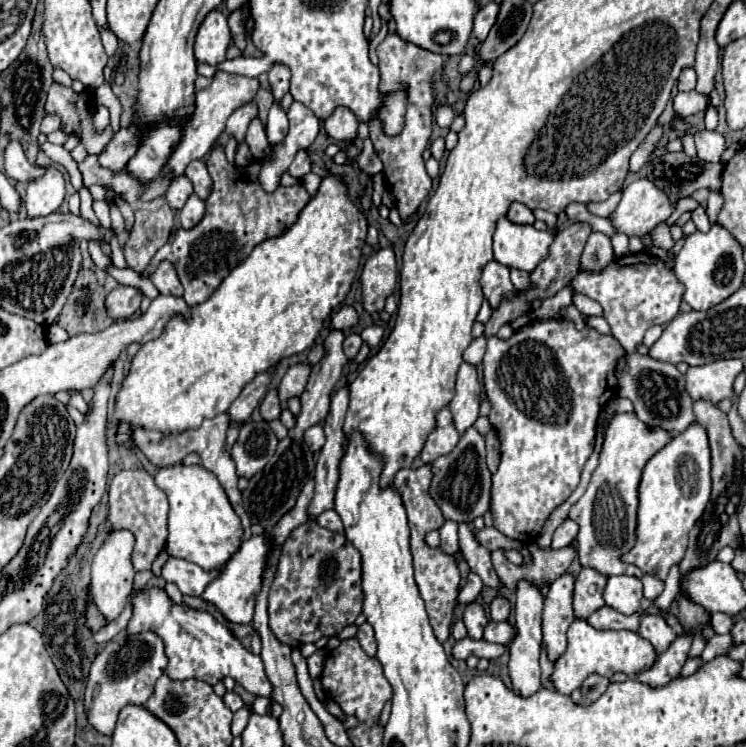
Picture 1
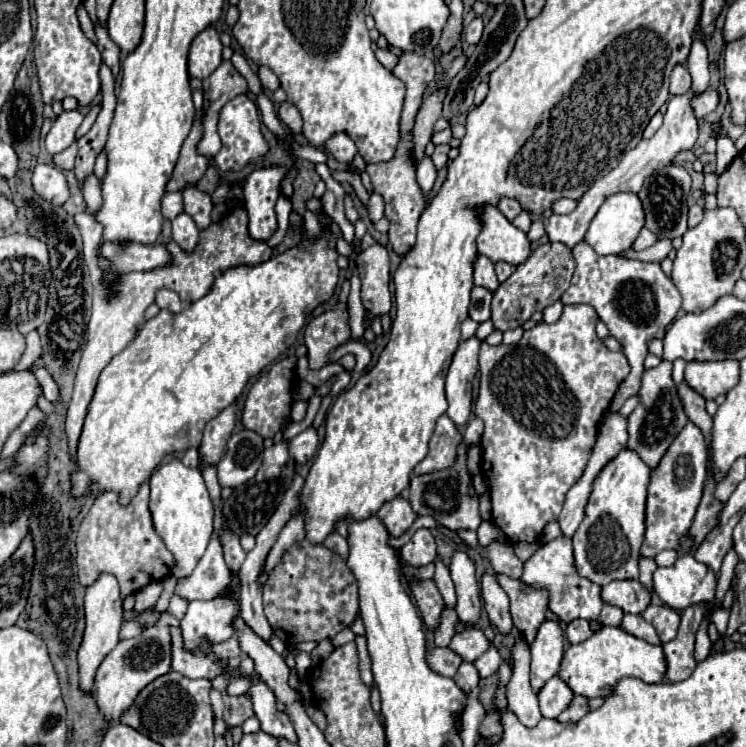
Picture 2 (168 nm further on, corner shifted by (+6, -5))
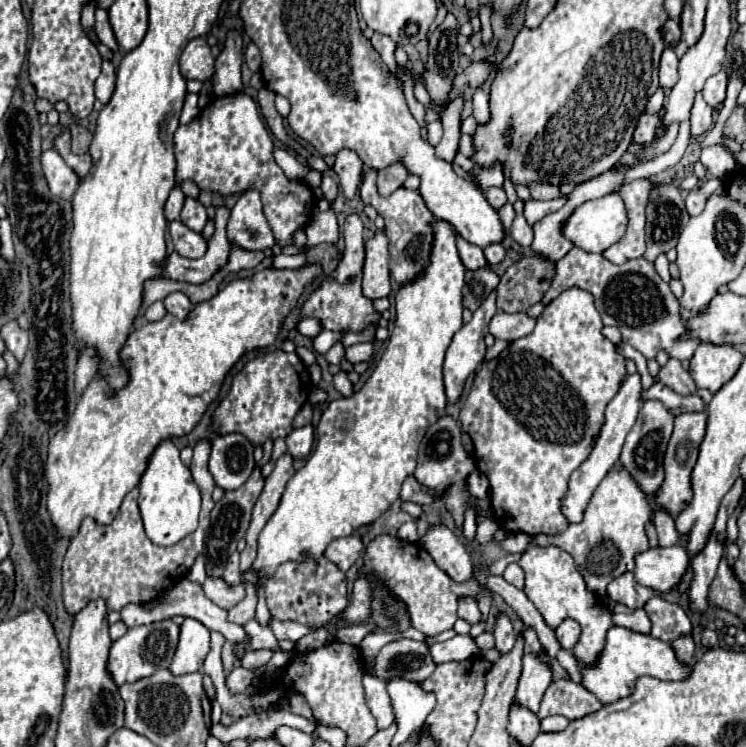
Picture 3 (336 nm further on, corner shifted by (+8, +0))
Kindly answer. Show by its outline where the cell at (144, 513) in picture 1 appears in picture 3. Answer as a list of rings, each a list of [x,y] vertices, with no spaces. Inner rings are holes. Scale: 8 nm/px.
[[[200,441],[194,447],[194,459],[190,471],[202,495],[202,511],[198,529],[188,537],[184,537],[180,543],[170,547],[160,547],[146,537],[138,509],[138,487],[134,487],[124,497],[124,503],[118,515],[114,517],[112,525],[108,527],[98,525],[92,519],[86,519],[82,523],[78,535],[68,545],[68,553],[62,565],[62,597],[66,613],[76,615],[94,599],[104,599],[108,611],[120,611],[128,603],[146,605],[150,601],[160,599],[162,593],[170,591],[180,579],[186,577],[186,573],[194,565],[194,559],[204,549],[204,533],[210,527],[210,511],[214,507],[212,489],[216,485],[208,471],[208,451],[210,451],[210,441]]]

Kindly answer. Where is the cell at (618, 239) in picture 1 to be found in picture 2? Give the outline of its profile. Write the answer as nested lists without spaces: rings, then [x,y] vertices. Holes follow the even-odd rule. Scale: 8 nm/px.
[[[664,238],[658,244],[642,250],[642,252],[636,252],[634,248],[628,248],[624,252],[620,252],[620,256],[634,258],[634,260],[646,260],[646,262],[662,262],[668,256],[670,250],[672,250],[672,240],[670,238]]]

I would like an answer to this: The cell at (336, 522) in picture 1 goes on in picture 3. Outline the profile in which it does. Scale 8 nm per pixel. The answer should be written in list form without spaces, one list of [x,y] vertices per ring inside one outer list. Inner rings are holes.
[[[350,535],[350,537],[344,537],[344,539],[332,541],[332,543],[328,545],[324,557],[330,559],[340,571],[346,573],[346,571],[356,563],[356,559],[360,557],[362,549],[364,549],[364,545],[362,545],[360,537]]]

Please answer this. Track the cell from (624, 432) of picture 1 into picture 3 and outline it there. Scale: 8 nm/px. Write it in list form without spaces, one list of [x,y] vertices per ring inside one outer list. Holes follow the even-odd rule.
[[[616,465],[608,471],[602,479],[600,487],[594,491],[586,511],[584,521],[578,525],[568,525],[568,529],[560,535],[532,535],[534,545],[538,547],[560,547],[574,557],[574,563],[580,575],[586,581],[588,591],[598,595],[600,599],[606,597],[606,587],[612,579],[620,577],[626,571],[634,571],[634,557],[636,551],[648,549],[648,537],[644,525],[652,517],[652,507],[648,497],[628,479],[628,471]]]

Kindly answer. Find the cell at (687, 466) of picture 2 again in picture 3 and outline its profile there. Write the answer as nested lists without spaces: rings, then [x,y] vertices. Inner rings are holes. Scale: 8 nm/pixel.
[[[692,411],[692,413],[682,413],[674,419],[674,431],[668,443],[668,451],[664,457],[664,469],[666,469],[666,479],[656,495],[656,505],[664,507],[666,511],[670,511],[672,515],[676,515],[676,511],[680,511],[680,507],[684,507],[684,503],[688,503],[688,499],[692,499],[692,487],[688,483],[692,467],[696,465],[696,455],[698,455],[698,447],[704,439],[706,433],[706,411]]]

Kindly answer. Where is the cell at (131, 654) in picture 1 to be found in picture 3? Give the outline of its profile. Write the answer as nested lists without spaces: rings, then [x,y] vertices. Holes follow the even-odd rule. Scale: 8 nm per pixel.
[[[160,621],[160,623],[152,623],[148,627],[144,625],[144,627],[128,629],[124,637],[120,637],[116,643],[112,643],[112,649],[110,649],[108,667],[110,667],[112,679],[116,681],[116,685],[134,683],[142,677],[152,675],[156,669],[166,669],[174,657],[174,651],[178,645],[178,635],[180,635],[180,627],[174,621]]]

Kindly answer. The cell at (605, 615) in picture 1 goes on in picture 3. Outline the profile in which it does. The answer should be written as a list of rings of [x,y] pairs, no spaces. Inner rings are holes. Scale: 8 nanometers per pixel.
[[[566,619],[556,627],[556,637],[558,637],[560,645],[570,651],[576,645],[576,639],[580,637],[580,625],[572,619]]]

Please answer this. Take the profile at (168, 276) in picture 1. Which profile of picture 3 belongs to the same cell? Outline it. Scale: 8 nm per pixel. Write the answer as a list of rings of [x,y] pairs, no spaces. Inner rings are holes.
[[[180,291],[170,293],[170,295],[164,299],[164,305],[166,305],[166,311],[172,313],[174,317],[178,317],[180,321],[184,321],[184,319],[188,317],[188,313],[194,309],[194,305],[190,303],[190,299],[188,299],[184,293],[180,293]]]

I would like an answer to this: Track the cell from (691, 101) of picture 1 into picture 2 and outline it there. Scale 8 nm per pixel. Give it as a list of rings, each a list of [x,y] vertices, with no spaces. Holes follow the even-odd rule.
[[[718,92],[694,94],[690,100],[690,106],[692,106],[696,118],[704,118],[706,114],[710,114],[718,106]]]

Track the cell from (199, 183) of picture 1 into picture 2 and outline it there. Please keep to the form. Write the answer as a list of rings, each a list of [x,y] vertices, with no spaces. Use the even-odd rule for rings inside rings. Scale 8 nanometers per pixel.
[[[188,184],[182,190],[182,196],[184,196],[184,212],[188,212],[194,218],[200,230],[206,228],[210,224],[210,212],[214,208],[210,194],[198,190],[194,184]]]

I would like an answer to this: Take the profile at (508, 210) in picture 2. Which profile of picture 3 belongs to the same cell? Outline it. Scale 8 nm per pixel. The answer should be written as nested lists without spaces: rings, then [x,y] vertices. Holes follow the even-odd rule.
[[[490,187],[490,189],[484,191],[484,195],[494,209],[500,209],[506,203],[506,193],[504,193],[502,187]]]

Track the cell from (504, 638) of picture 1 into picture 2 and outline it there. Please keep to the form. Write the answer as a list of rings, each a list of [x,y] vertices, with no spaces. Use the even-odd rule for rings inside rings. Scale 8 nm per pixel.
[[[476,626],[466,628],[464,632],[456,634],[450,642],[450,648],[462,656],[466,662],[474,662],[480,654],[484,654],[488,648],[492,648],[492,642],[484,636],[484,632]]]

